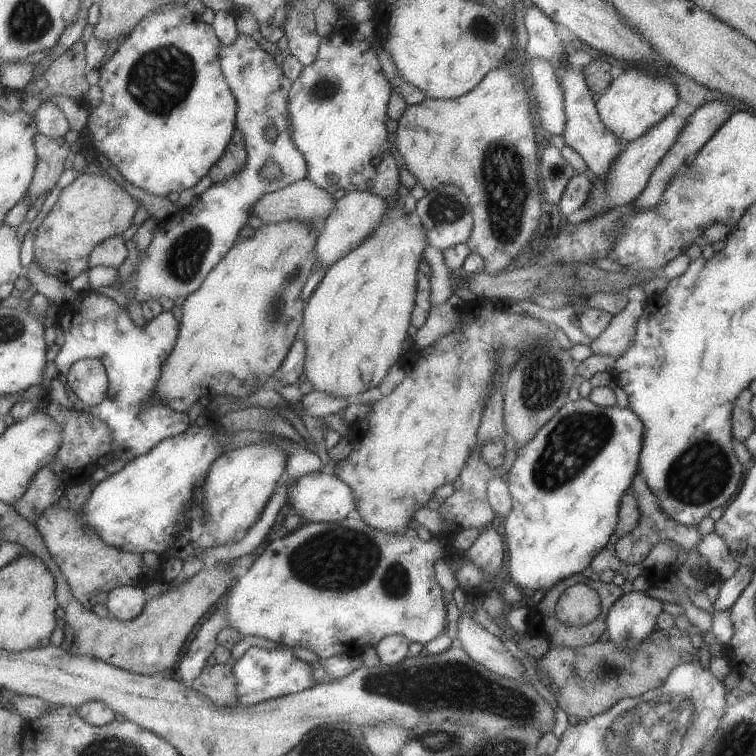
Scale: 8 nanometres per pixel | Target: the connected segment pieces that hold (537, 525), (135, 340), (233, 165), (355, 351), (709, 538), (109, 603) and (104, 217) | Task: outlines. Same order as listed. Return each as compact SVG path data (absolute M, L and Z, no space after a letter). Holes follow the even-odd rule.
M589 398L578 399L577 401L568 401L560 410L552 416L550 420L527 442L520 450L518 456L513 462L509 474L509 491L512 497L512 510L506 518L504 524L504 532L506 532L506 542L508 544L509 560L508 570L510 580L518 587L526 588L526 590L548 590L548 588L557 585L560 581L568 578L578 578L580 573L588 566L591 566L592 559L607 547L610 539L613 537L617 527L620 499L623 494L630 490L631 480L640 470L639 456L642 450L644 425L640 417L628 406L621 408L618 405L615 407L601 407L594 404Z
M89 290L81 293L77 300L57 305L55 321L62 327L65 336L61 349L54 358L59 372L57 378L65 385L66 396L76 411L83 411L87 416L102 419L109 426L113 438L113 458L130 462L136 457L148 454L160 441L168 437L175 437L189 429L191 426L189 414L174 412L168 405L155 398L155 388L161 375L160 366L168 358L168 352L176 344L179 333L180 322L176 320L172 311L164 310L149 320L146 325L138 326L132 321L128 311L122 306L122 302L115 301L98 291ZM77 358L96 358L104 365L109 380L109 389L106 398L100 404L94 406L84 404L70 388L67 374Z
M236 127L232 133L232 138L225 148L220 160L209 170L209 174L214 183L223 181L229 176L239 173L247 159L247 150L240 129Z
M390 206L389 212L383 218L382 224L377 227L357 249L352 250L352 252L349 252L344 258L337 260L328 268L325 276L305 304L302 329L307 351L303 372L306 374L308 382L313 386L314 391L322 391L329 395L344 397L347 400L354 401L369 388L380 386L392 365L403 362L406 351L402 349L402 346L404 346L403 342L406 340L406 335L408 335L407 330L410 328L411 314L415 305L415 296L417 293L418 263L423 258L424 247L425 244L428 243L428 240L427 232L421 224L417 226L410 225L410 222L408 222L410 215L405 215L403 213L402 216L396 218L396 220L392 222L390 218L394 209L395 208L391 208Z
M714 531L701 538L697 544L697 553L707 560L709 568L716 570L723 581L739 569L737 558L729 553L724 539Z
M134 586L116 587L109 592L105 605L109 614L121 621L129 621L144 610L148 598L140 588Z
M82 173L76 179L61 190L59 199L42 223L35 230L35 257L42 271L50 276L56 276L65 284L74 280L76 276L90 269L89 256L92 249L103 240L121 235L133 222L134 212L140 206L140 202L131 195L129 189L124 189L110 176L100 177Z

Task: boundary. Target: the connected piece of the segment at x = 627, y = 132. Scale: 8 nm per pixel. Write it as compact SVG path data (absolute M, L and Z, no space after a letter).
M627 66L625 74L613 80L595 102L598 114L606 128L615 133L622 144L628 144L645 135L655 124L672 113L680 102L676 85L667 74L648 74L644 68Z

